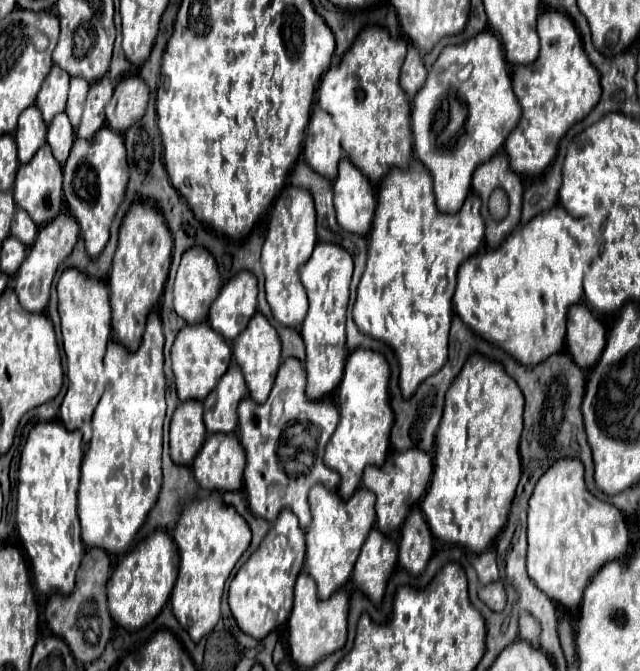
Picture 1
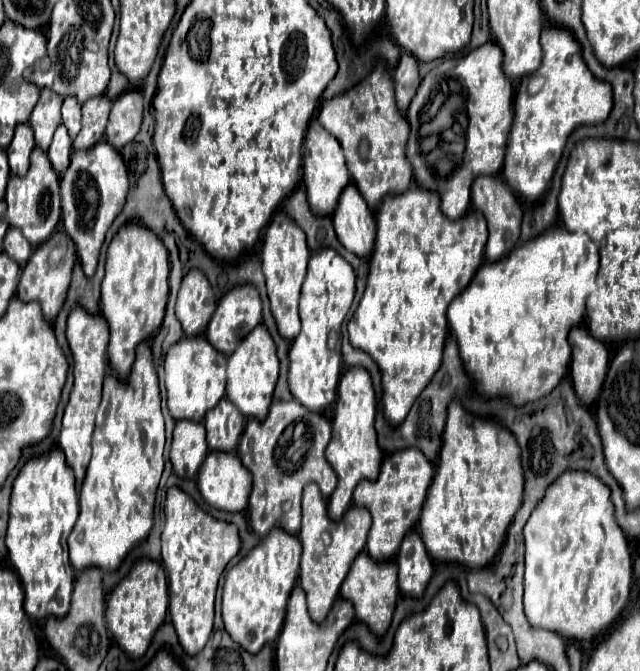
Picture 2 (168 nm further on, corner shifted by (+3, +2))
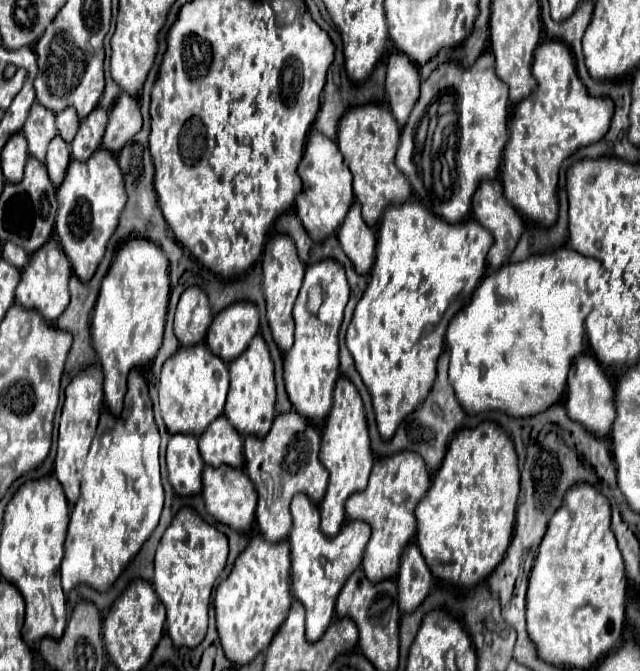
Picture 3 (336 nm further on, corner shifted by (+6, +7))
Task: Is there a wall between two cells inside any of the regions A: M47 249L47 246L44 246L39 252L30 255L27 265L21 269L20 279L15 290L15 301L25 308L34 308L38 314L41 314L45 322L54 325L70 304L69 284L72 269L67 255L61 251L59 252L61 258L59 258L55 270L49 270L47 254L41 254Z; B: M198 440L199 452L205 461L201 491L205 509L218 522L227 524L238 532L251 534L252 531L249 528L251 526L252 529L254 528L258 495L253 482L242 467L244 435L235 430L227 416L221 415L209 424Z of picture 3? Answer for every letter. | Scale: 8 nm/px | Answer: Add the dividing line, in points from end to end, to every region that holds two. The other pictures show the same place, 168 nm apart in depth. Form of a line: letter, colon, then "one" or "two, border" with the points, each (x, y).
A: one
B: two, border (205, 465), (225, 464), (241, 467)

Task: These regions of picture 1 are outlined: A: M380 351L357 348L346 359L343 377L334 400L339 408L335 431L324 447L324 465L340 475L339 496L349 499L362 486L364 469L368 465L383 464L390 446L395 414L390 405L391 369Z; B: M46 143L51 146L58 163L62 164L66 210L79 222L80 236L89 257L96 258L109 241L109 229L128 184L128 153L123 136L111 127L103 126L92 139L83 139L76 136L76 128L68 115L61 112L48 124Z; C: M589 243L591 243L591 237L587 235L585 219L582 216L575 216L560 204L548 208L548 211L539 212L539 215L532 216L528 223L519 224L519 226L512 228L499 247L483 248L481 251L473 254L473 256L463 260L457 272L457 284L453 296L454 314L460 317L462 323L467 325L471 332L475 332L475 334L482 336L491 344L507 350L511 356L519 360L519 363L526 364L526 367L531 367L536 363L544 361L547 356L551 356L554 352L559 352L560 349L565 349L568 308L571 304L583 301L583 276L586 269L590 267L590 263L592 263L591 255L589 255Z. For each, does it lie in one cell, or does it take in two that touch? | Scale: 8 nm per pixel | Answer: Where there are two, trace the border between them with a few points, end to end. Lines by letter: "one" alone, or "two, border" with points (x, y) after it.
A: one
B: two, border (76, 136), (70, 150), (63, 164)
C: one

